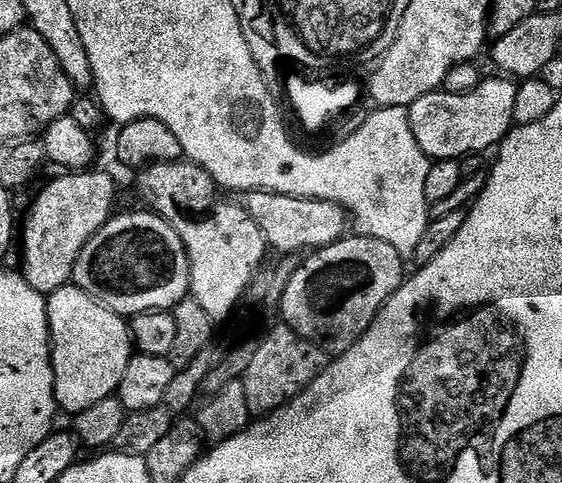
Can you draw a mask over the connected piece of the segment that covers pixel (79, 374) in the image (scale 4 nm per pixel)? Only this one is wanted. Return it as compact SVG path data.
M76 286L46 296L46 317L50 323L50 362L54 366L57 407L62 412L77 414L88 410L88 406L96 406L96 402L111 399L132 355L127 321Z

